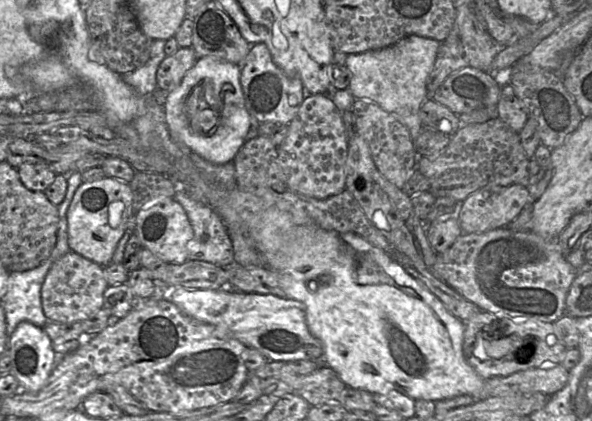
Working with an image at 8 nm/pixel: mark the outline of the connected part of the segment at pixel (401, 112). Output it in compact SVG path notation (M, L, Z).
M409 35L386 48L347 55L345 66L351 74L348 89L355 99L373 102L384 111L395 116L407 127L411 139L414 141L422 131L419 111L424 102L428 100L426 83L440 45L441 43L434 39Z

